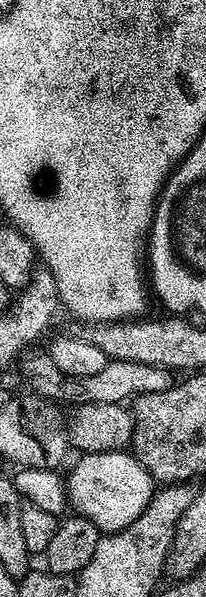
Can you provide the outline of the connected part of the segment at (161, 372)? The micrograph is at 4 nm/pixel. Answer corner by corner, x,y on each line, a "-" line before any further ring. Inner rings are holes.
46,351
29,357
23,364
23,372
29,379
35,380
37,387
43,388
44,394
42,393
42,395
48,401
64,400
65,403
71,404
70,406
78,404
123,404
145,392
169,390
173,383
172,373
165,368
157,365
138,364
135,361
112,359
108,359
105,370
101,370
101,374
93,374
89,378
63,376
61,370
57,370
57,366
53,366
51,357

